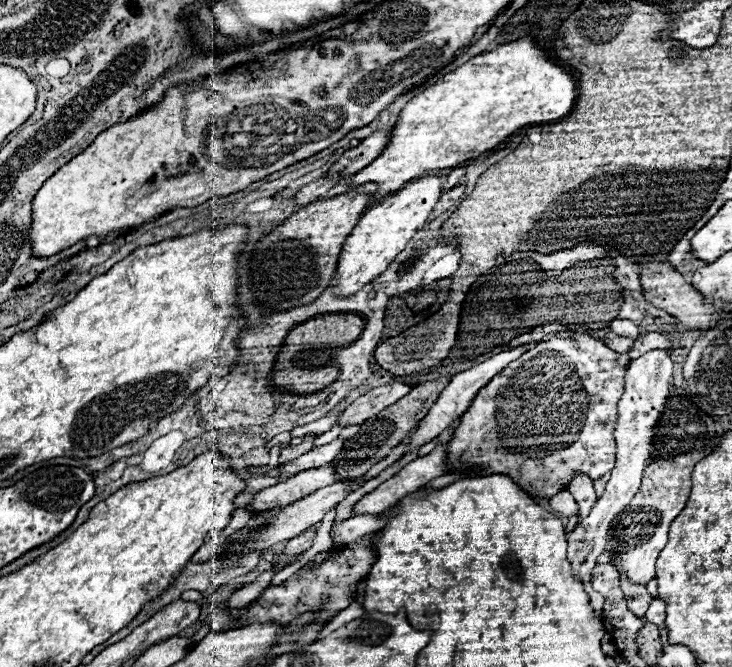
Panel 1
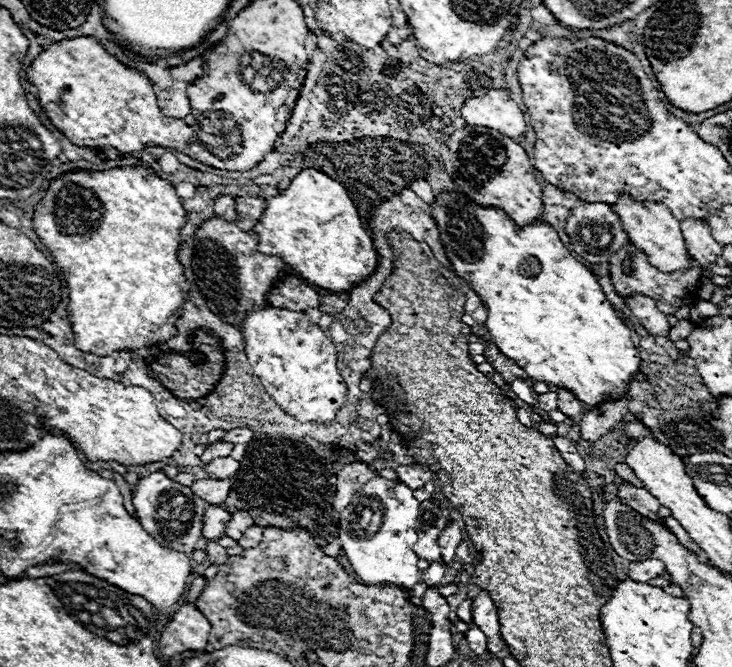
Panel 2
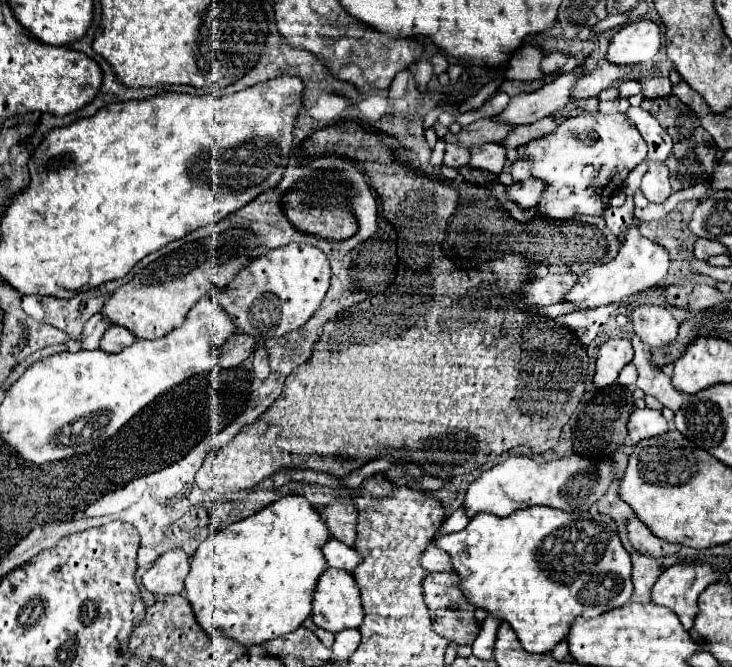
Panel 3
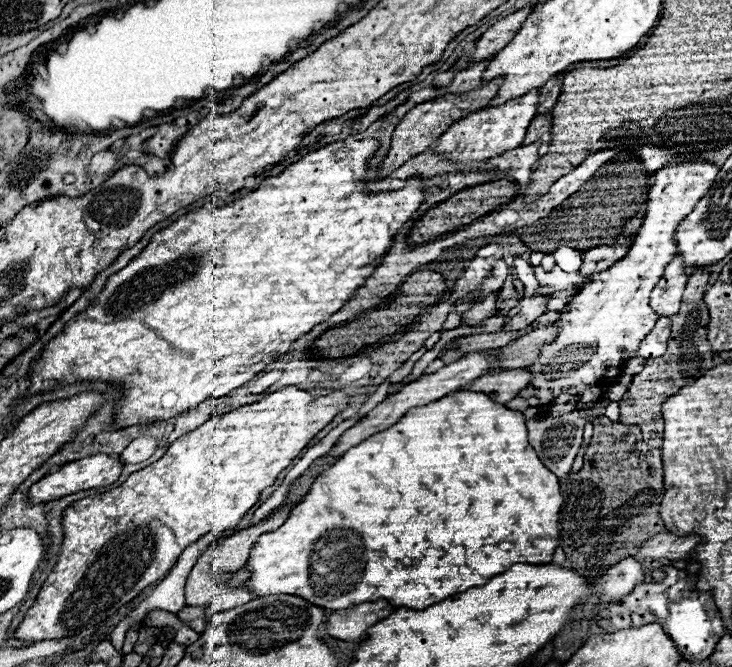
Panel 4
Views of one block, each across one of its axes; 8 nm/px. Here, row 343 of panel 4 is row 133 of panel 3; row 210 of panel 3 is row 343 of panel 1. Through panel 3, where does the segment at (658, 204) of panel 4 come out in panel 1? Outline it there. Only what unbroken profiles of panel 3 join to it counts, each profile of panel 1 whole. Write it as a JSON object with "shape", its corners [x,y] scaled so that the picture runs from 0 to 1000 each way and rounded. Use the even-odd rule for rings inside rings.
{"shape":[[[781,501],[776,507],[757,504],[746,513],[735,513],[727,525],[697,543],[650,591],[609,669],[612,708],[656,702],[642,714],[691,711],[716,738],[743,750],[773,732],[787,711],[801,711],[809,720],[822,717],[839,702],[842,606],[852,585],[855,549],[844,549],[842,537],[844,531],[839,525],[806,501]]]}

